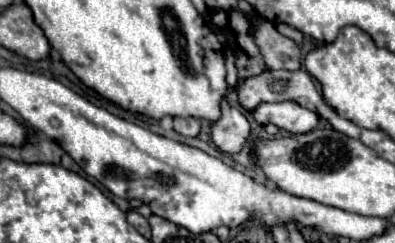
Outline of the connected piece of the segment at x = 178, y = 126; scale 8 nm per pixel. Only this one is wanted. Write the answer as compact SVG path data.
M174 118L174 130L182 136L198 136L200 134L200 120L198 118Z

